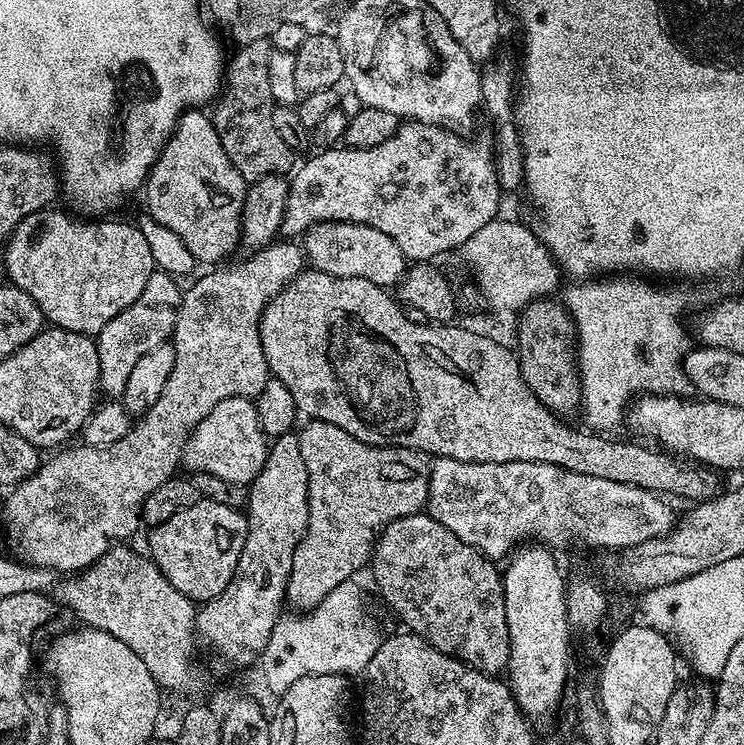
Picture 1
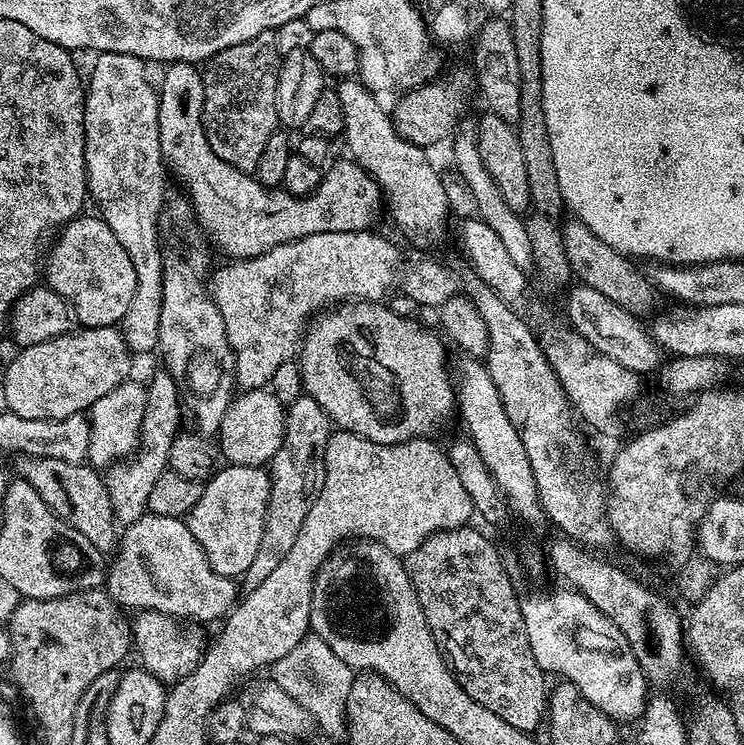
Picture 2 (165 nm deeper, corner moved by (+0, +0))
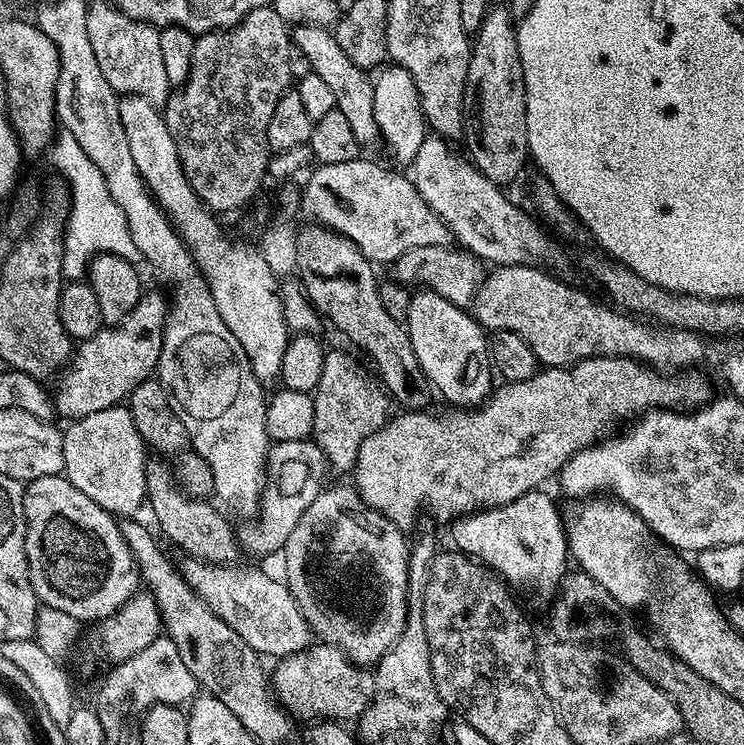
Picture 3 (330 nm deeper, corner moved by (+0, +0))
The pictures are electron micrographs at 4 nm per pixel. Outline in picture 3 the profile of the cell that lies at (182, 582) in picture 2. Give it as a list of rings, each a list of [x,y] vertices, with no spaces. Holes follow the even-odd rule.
[[[195,558],[185,561],[184,568],[182,566],[184,581],[215,616],[226,622],[226,626],[261,657],[293,656],[313,643],[313,630],[283,579],[275,580],[260,568],[232,568],[236,566],[209,564]]]

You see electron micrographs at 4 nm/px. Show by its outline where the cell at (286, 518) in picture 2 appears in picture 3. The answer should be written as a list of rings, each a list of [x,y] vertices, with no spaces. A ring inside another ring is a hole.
[[[325,351],[322,378],[312,396],[314,402],[314,426],[312,436],[316,445],[324,451],[329,465],[340,472],[351,473],[356,466],[356,455],[362,442],[370,434],[388,423],[390,397],[379,379],[364,373],[364,368],[352,356],[344,352]]]

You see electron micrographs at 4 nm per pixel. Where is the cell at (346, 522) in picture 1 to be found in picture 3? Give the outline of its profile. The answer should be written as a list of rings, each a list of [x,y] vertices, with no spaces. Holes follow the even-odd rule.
[[[591,356],[589,360],[583,360],[567,368],[549,368],[537,371],[536,375],[531,376],[529,380],[522,382],[504,382],[493,391],[483,406],[469,408],[467,410],[453,407],[452,412],[444,412],[441,416],[431,416],[428,410],[404,410],[401,416],[393,415],[388,423],[383,424],[374,434],[370,434],[362,442],[362,446],[356,455],[356,466],[354,469],[354,487],[360,493],[360,497],[367,502],[375,512],[382,513],[386,518],[393,520],[402,530],[408,530],[408,527],[420,516],[420,508],[428,507],[434,515],[440,520],[455,521],[457,518],[468,515],[469,512],[477,511],[481,508],[496,508],[499,504],[509,504],[522,494],[535,492],[548,479],[555,477],[569,458],[576,452],[581,452],[584,448],[589,448],[605,439],[606,433],[615,426],[619,420],[631,421],[641,414],[653,411],[658,408],[671,408],[673,410],[695,410],[711,401],[714,393],[708,385],[708,380],[704,376],[699,376],[699,371],[681,371],[679,374],[665,374],[656,371],[655,368],[645,366],[639,360],[629,360],[627,356]]]

